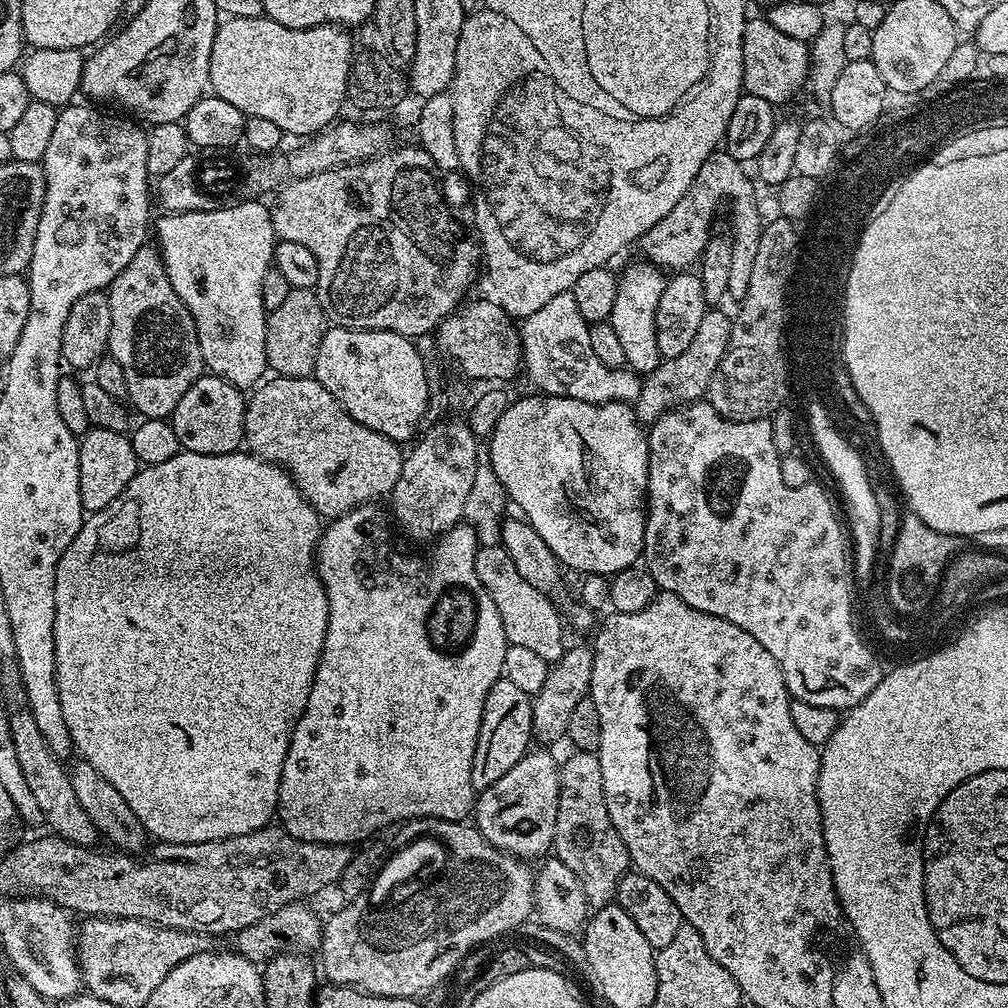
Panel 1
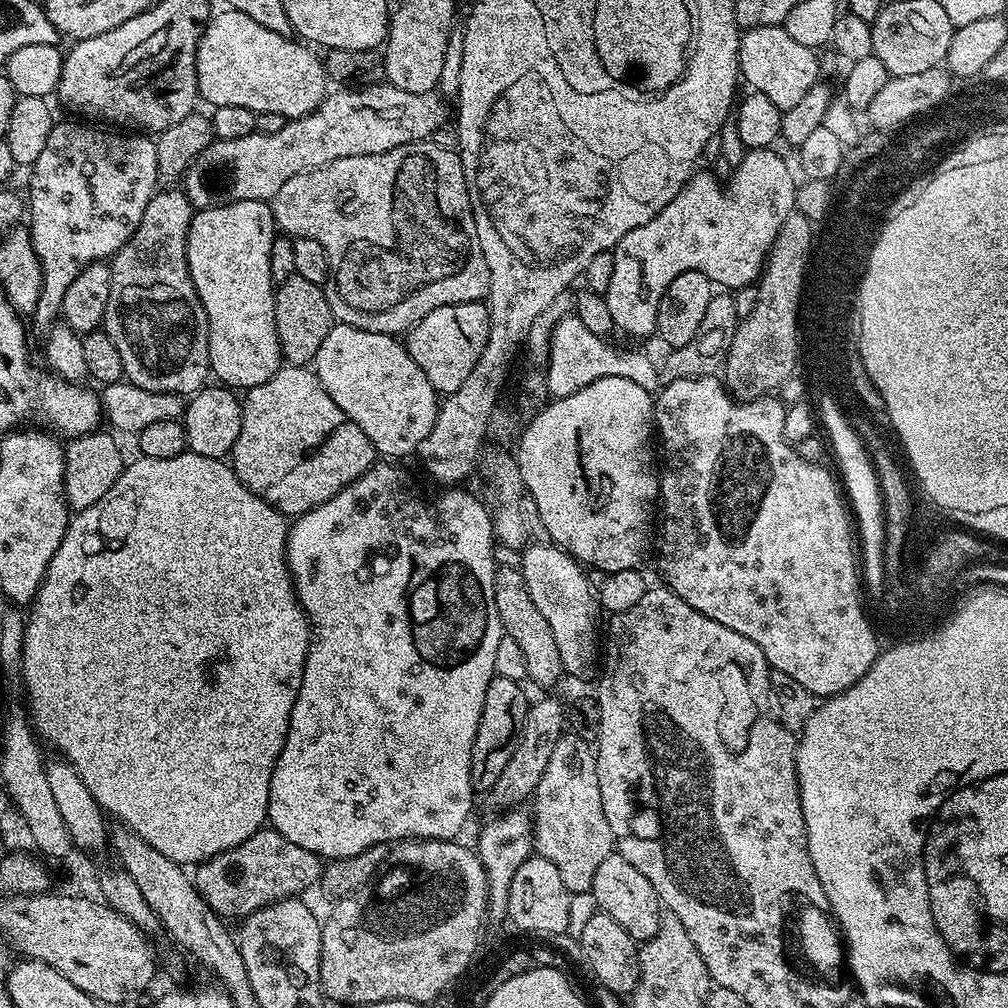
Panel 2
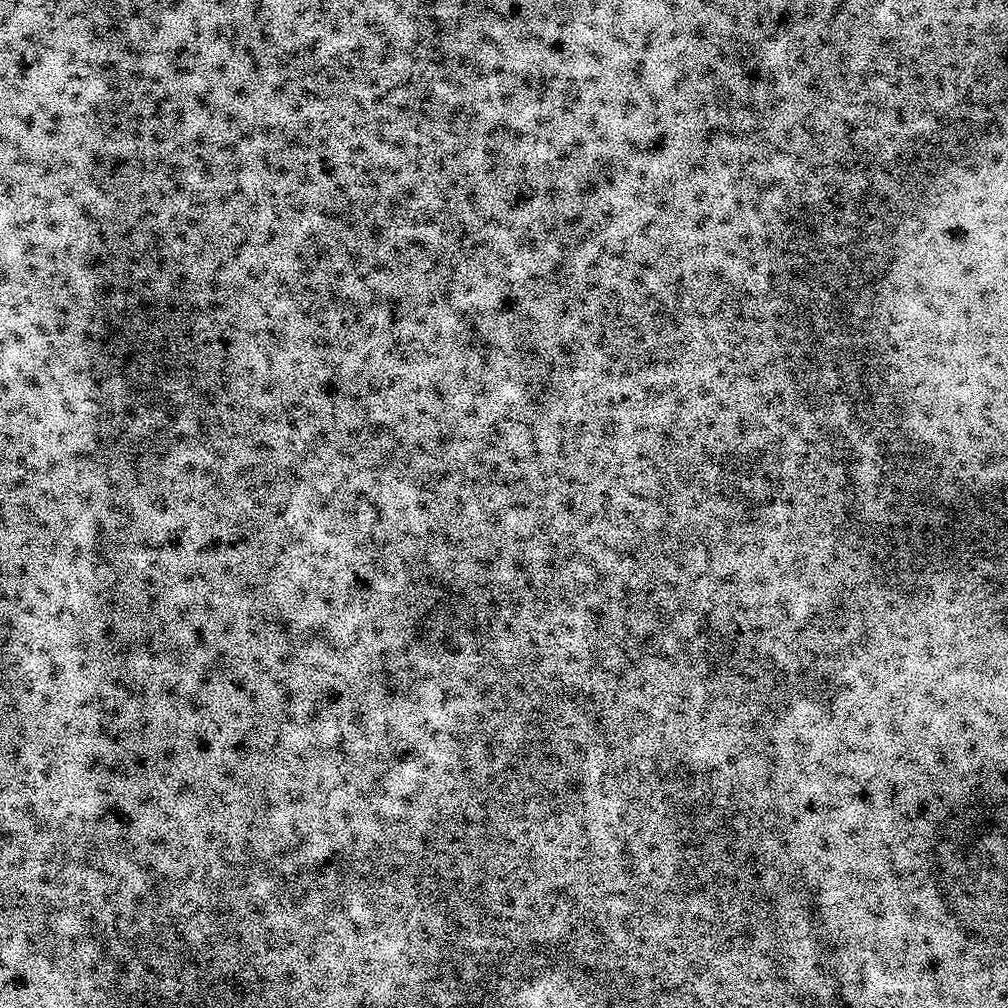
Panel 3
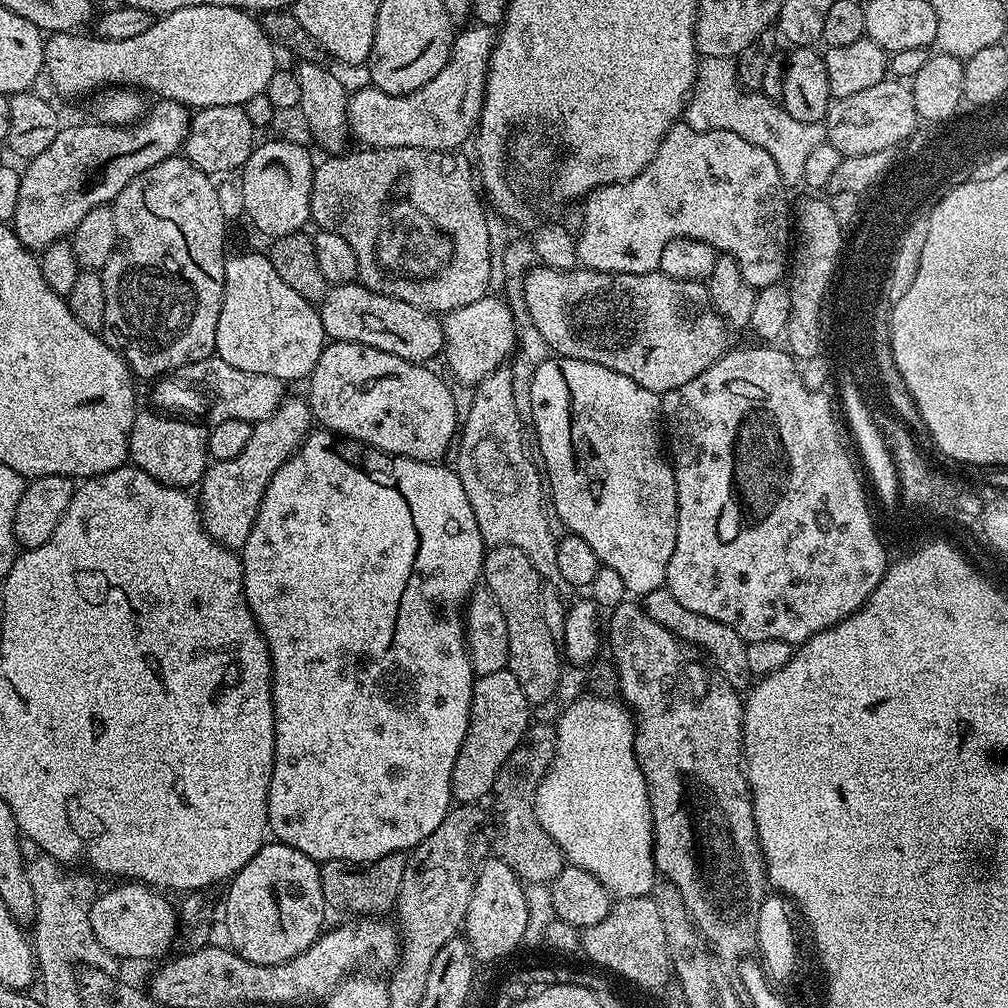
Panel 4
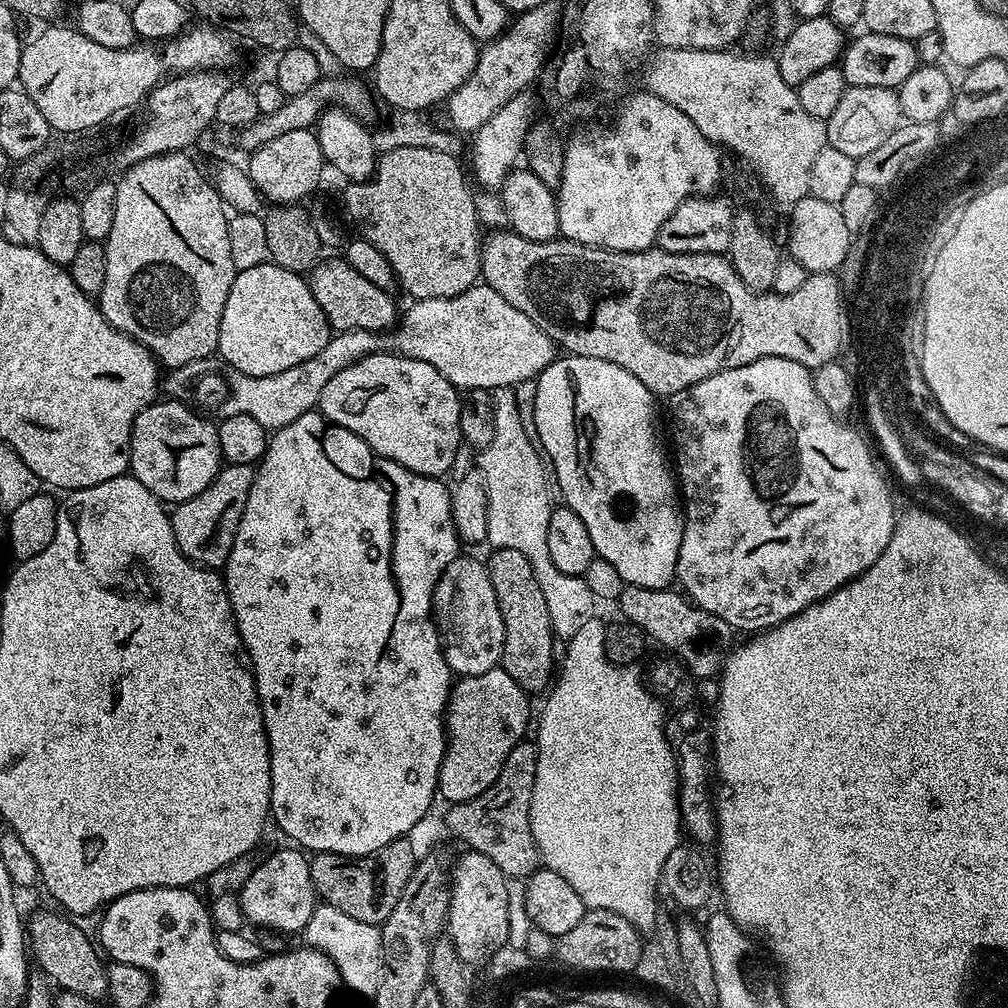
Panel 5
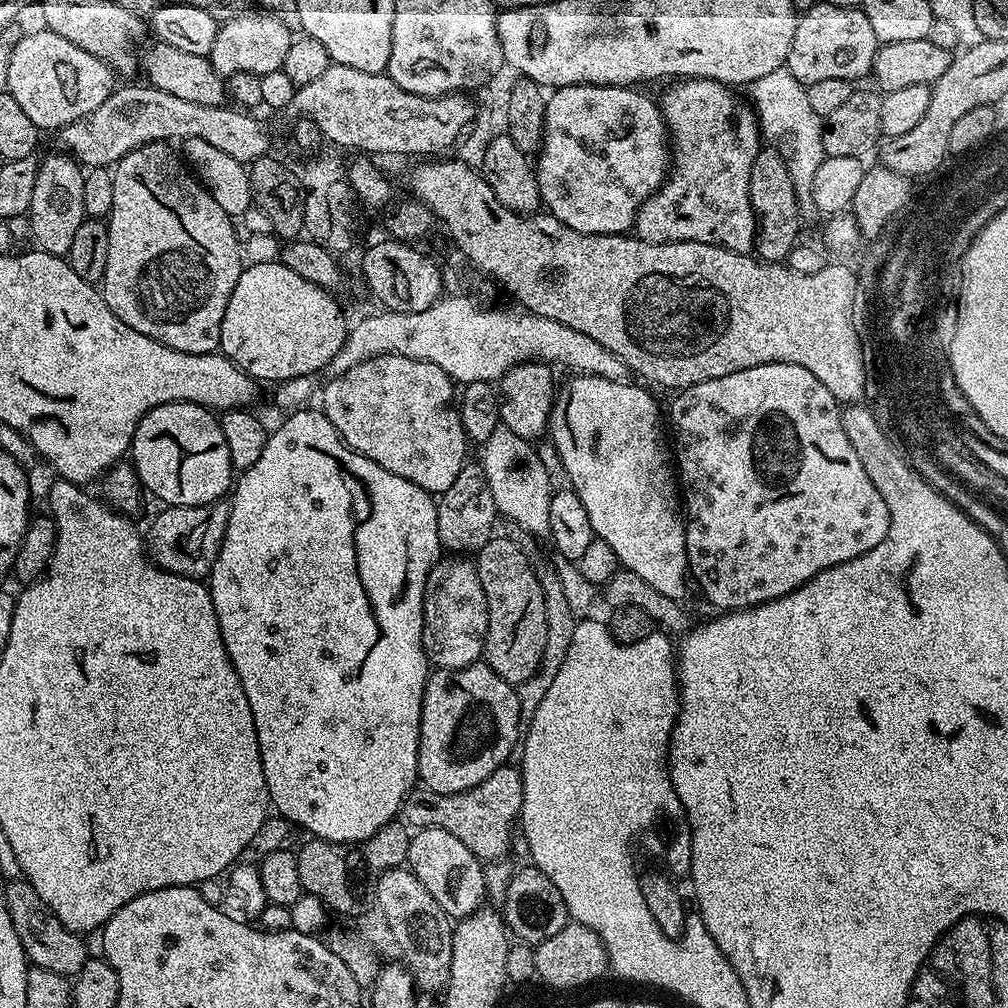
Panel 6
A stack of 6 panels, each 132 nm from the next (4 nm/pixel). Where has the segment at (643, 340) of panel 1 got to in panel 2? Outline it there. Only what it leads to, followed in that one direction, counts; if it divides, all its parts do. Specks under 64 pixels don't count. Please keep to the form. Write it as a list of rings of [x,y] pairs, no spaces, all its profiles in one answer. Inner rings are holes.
[[[775,147],[753,148],[745,151],[742,162],[732,171],[727,181],[728,192],[711,171],[697,170],[692,173],[684,189],[676,195],[646,226],[630,230],[622,242],[618,242],[610,253],[613,273],[607,292],[603,293],[606,306],[610,306],[616,328],[628,336],[652,336],[656,330],[656,315],[662,294],[678,278],[678,274],[701,272],[713,285],[724,290],[737,290],[755,285],[768,258],[774,242],[785,231],[788,215],[797,211],[797,177],[792,177],[788,164],[776,153]]]

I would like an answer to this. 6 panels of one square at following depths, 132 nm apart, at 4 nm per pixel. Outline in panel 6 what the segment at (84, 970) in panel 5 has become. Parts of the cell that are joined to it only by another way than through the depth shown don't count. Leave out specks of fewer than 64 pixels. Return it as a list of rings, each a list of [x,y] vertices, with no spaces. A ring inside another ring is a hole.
[[[10,880],[3,885],[6,894],[6,906],[10,910],[10,918],[14,922],[14,930],[18,934],[18,942],[22,942],[24,955],[35,967],[45,968],[59,976],[75,978],[82,966],[90,959],[90,952],[83,944],[81,933],[72,932],[55,914],[38,898],[38,890],[27,880]]]

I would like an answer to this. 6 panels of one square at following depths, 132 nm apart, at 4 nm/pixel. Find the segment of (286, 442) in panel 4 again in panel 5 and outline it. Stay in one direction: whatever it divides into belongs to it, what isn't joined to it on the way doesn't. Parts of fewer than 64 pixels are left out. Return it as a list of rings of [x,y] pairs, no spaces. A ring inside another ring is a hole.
[[[224,464],[216,479],[198,494],[189,500],[183,500],[181,504],[171,509],[172,529],[174,538],[178,542],[178,550],[187,560],[199,564],[201,568],[213,570],[223,569],[230,558],[230,550],[234,546],[234,538],[238,534],[238,522],[242,522],[242,510],[246,510],[246,498],[250,494],[250,486],[256,477],[256,469],[250,464]]]

